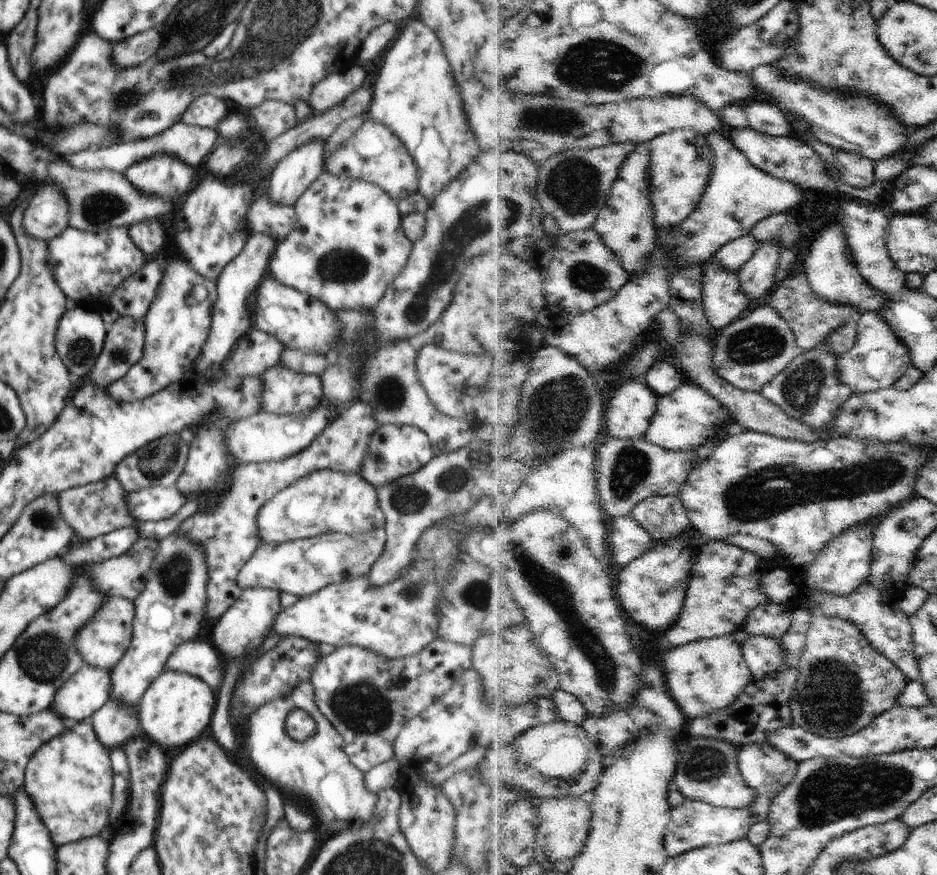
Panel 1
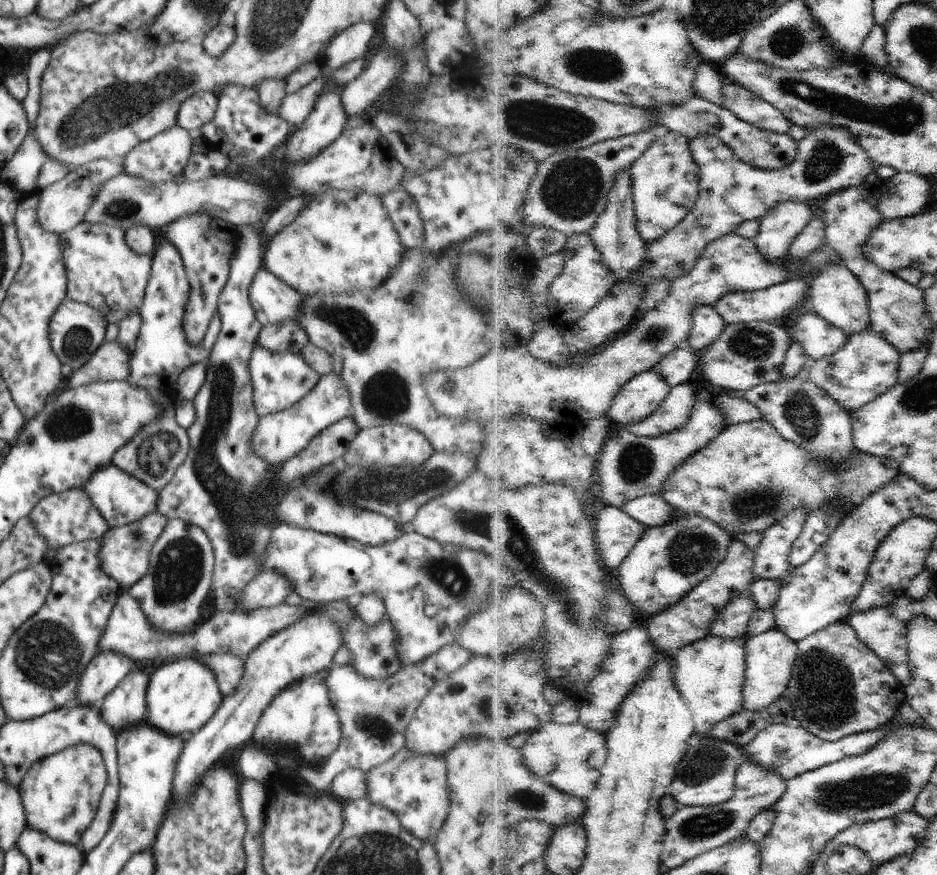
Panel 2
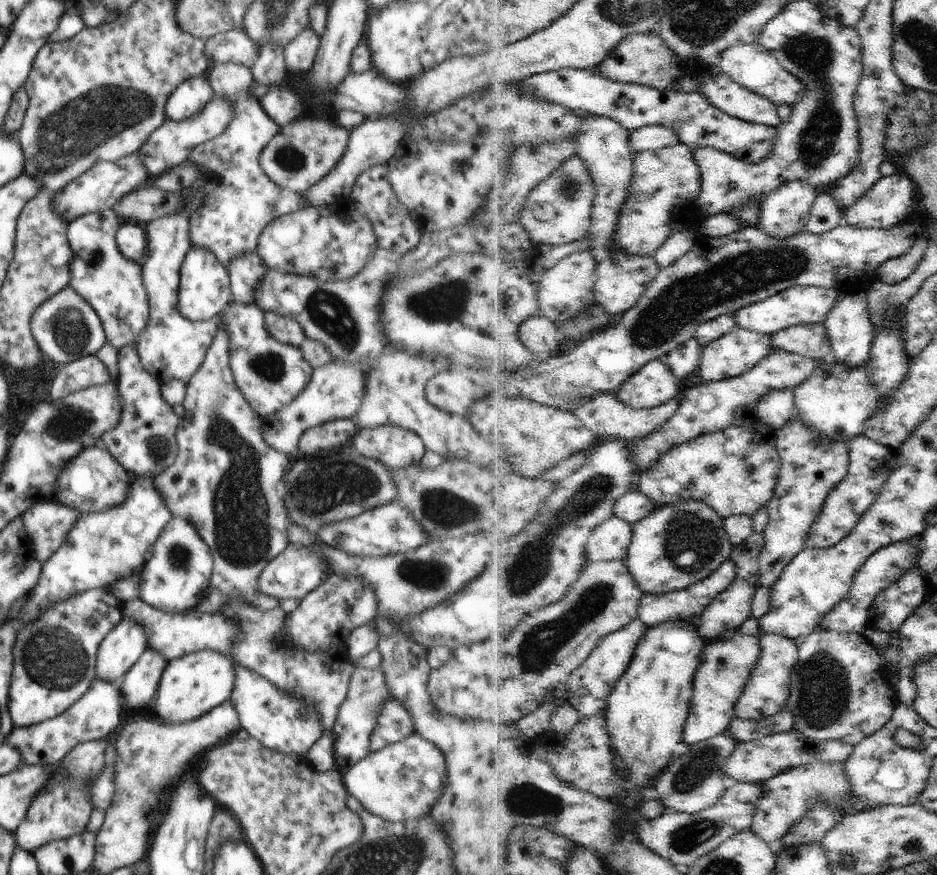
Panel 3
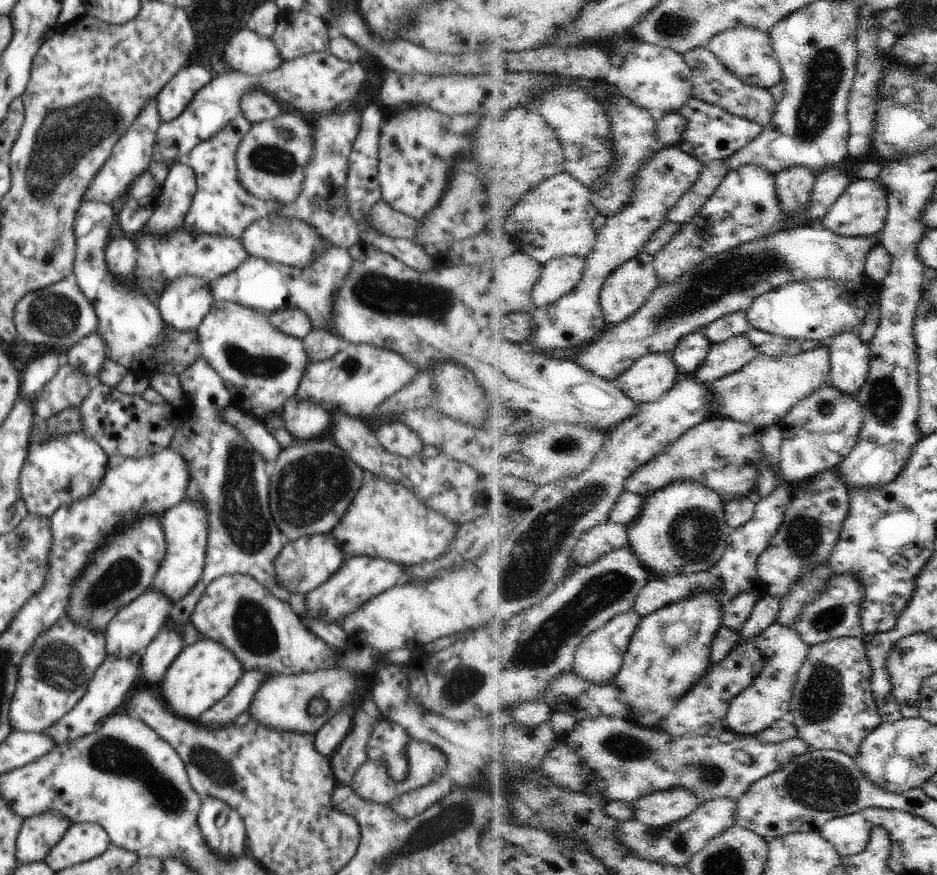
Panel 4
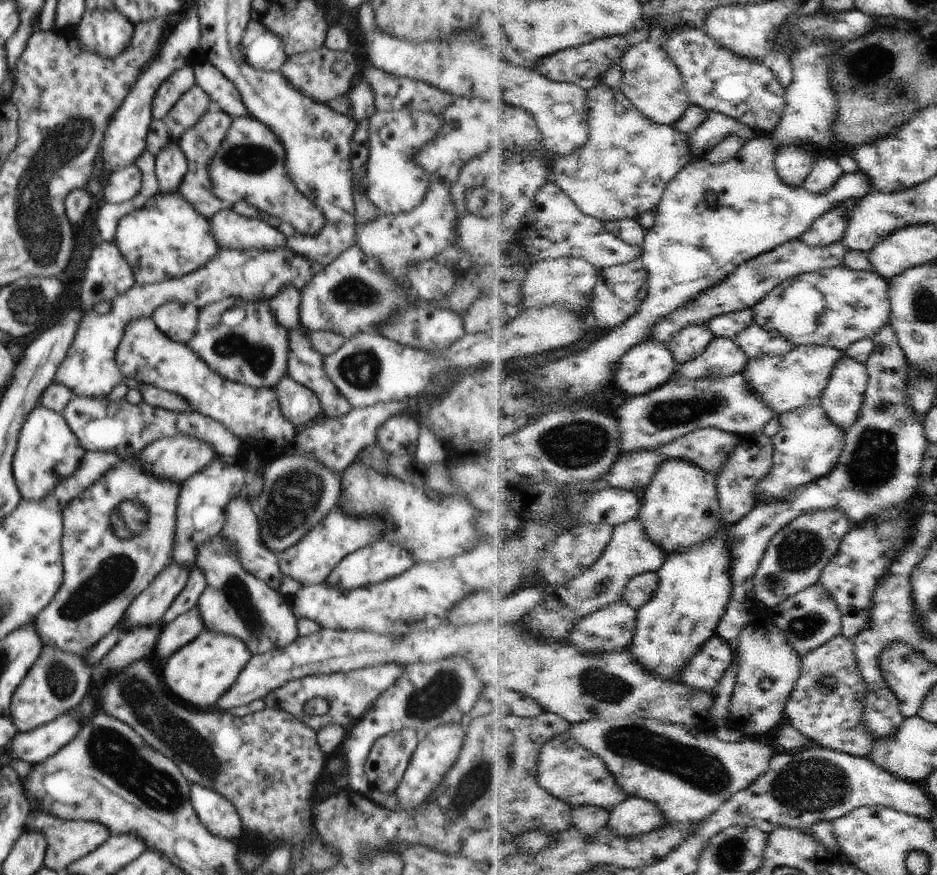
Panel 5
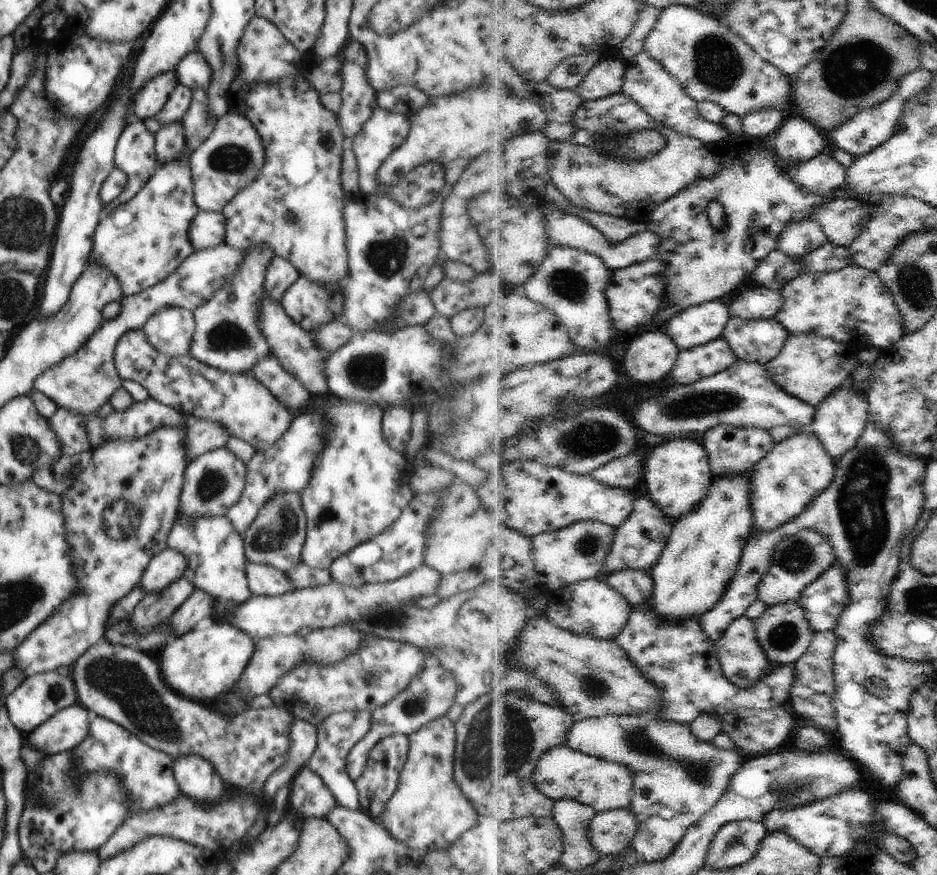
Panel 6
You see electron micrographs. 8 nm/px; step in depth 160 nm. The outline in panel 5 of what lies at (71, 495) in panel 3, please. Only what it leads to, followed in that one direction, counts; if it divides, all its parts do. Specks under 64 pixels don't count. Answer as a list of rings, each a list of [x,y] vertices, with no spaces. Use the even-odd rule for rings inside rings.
[[[42,405],[32,409],[21,428],[17,449],[12,461],[13,477],[22,498],[38,502],[54,496],[57,484],[75,474],[87,450],[79,443],[62,413],[54,412]]]

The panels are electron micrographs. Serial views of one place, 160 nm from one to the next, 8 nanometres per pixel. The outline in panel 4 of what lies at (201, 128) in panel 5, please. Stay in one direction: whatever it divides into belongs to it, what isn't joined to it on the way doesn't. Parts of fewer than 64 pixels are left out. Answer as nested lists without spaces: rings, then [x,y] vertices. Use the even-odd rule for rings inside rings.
[[[240,113],[218,134],[195,146],[185,158],[187,164],[195,172],[197,180],[197,191],[182,226],[189,234],[228,236],[240,240],[244,231],[256,219],[274,215],[283,207],[282,203],[274,199],[262,200],[249,193],[238,180],[237,148],[252,125],[253,123]]]

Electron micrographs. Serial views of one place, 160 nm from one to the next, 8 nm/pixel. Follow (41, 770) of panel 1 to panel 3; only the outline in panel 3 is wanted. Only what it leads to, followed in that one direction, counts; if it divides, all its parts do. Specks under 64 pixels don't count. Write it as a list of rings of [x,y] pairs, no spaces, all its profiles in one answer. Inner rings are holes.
[[[86,741],[77,744],[64,756],[44,791],[31,800],[24,820],[15,830],[18,847],[32,853],[35,848],[50,841],[67,839],[84,832],[93,811],[89,783],[95,781],[105,767],[105,748],[106,741]]]

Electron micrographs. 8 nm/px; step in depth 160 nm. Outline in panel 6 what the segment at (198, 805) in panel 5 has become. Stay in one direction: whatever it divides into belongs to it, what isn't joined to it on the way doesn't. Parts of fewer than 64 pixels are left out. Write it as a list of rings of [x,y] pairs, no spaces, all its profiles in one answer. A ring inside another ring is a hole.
[[[188,755],[174,759],[172,770],[181,794],[195,800],[201,805],[216,804],[224,792],[220,776],[212,772],[207,760]]]

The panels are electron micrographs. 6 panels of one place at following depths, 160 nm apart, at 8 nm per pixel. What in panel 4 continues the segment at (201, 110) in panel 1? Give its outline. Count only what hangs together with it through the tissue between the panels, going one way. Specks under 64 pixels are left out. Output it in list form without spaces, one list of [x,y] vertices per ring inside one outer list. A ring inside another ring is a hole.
[[[186,65],[160,90],[155,98],[161,122],[178,118],[191,104],[195,94],[214,77],[214,72],[198,65]]]

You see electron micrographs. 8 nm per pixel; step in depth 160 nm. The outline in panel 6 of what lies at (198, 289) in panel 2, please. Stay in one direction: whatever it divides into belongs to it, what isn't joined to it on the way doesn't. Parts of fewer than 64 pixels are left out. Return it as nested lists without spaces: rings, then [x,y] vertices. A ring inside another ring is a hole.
[[[166,307],[155,312],[143,326],[149,343],[163,355],[188,354],[195,331],[193,311],[180,307]]]

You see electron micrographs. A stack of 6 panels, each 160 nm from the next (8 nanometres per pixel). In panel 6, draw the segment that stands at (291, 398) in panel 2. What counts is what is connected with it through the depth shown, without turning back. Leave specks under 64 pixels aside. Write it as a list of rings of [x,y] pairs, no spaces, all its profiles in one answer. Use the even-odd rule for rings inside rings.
[[[254,246],[245,250],[244,262],[239,266],[235,277],[214,295],[212,300],[193,310],[195,331],[188,354],[196,360],[237,375],[252,374],[253,368],[266,356],[270,356],[271,346],[259,325],[259,311],[264,294],[264,274],[272,250],[268,246]]]

